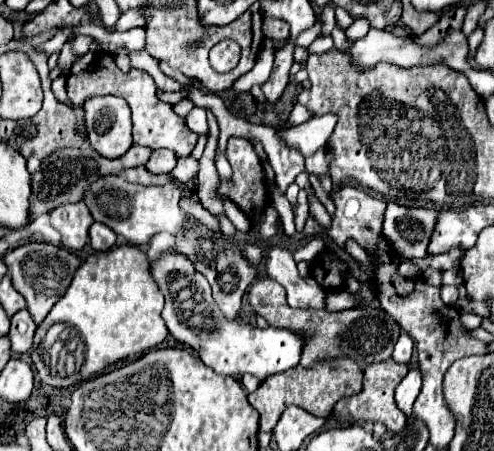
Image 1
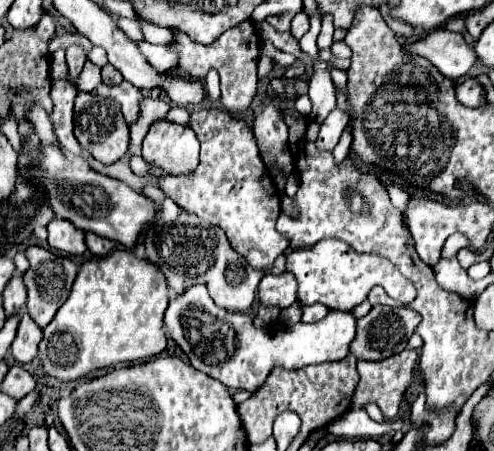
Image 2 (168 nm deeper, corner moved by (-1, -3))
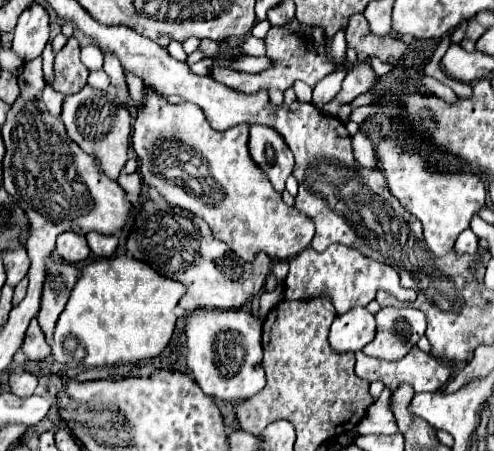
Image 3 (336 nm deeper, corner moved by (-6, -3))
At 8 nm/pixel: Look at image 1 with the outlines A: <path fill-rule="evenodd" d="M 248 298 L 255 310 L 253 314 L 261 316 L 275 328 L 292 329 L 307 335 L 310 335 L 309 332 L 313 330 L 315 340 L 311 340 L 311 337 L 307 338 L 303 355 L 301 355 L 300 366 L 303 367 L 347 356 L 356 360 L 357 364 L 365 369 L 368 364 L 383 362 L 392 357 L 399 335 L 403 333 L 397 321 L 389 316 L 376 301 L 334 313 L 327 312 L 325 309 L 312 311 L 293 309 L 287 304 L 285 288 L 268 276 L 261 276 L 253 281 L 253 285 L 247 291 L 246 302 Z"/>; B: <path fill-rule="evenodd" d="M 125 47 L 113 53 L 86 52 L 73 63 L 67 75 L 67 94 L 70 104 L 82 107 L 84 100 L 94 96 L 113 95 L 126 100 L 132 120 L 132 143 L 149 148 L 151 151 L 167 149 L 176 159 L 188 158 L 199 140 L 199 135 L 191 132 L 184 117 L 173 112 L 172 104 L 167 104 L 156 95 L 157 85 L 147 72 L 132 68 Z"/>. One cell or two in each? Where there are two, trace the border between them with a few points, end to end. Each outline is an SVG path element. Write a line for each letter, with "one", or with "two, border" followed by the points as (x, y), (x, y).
A: one
B: two, border (112, 53), (111, 55), (116, 65), (124, 73), (132, 68)

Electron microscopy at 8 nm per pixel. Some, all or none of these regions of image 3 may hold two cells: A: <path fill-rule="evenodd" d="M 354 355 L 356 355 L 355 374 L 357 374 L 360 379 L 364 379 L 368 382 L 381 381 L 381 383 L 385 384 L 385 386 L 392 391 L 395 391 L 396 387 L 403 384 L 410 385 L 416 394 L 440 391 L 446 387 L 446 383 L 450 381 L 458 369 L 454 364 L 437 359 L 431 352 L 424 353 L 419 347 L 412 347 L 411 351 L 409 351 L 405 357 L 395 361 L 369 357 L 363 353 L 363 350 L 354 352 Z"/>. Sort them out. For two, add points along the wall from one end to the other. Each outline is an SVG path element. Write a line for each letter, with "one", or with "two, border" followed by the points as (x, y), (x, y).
A: one

